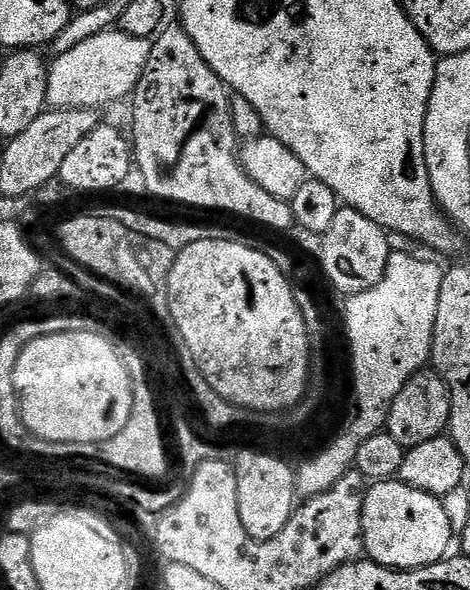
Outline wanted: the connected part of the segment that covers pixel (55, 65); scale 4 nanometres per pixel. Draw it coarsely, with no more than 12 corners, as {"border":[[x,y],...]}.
{"border":[[109,30],[55,57],[53,109],[131,97],[152,40]]}

